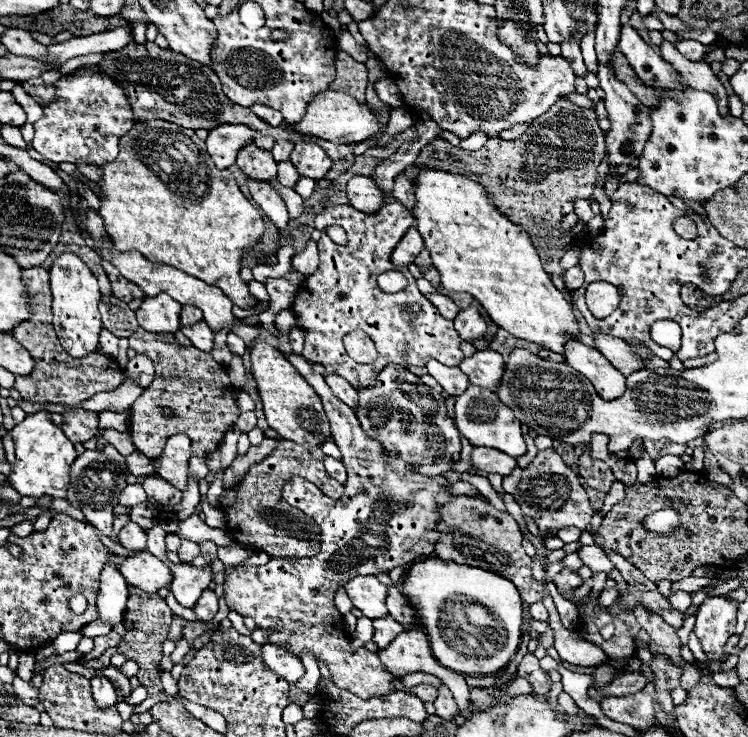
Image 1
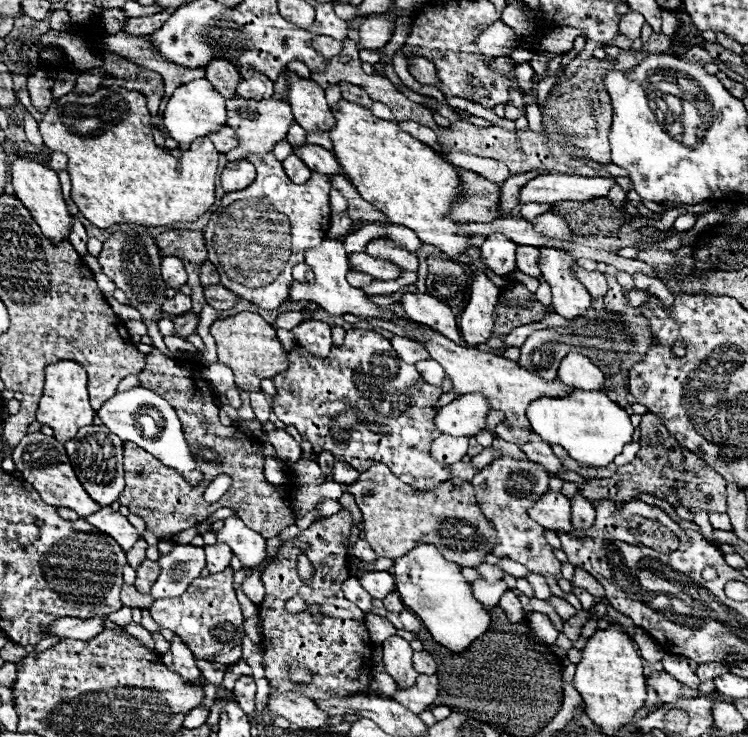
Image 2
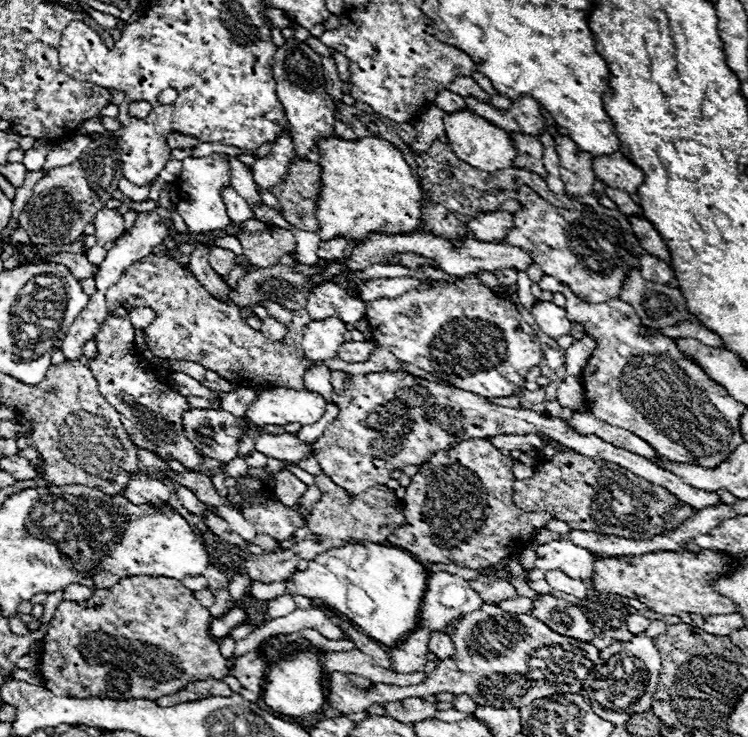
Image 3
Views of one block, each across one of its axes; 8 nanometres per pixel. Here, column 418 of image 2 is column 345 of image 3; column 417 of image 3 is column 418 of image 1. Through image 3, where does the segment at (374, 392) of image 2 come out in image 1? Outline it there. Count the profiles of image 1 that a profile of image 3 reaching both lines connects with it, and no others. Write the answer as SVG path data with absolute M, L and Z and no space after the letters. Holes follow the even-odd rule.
M386 366L372 388L358 388L356 416L364 432L384 446L392 458L408 464L444 464L462 450L454 420L446 414L444 398L406 368Z

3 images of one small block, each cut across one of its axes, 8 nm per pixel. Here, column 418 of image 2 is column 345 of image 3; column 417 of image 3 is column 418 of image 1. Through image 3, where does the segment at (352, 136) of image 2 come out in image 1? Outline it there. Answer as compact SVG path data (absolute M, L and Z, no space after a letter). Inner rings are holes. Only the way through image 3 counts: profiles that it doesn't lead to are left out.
M424 170L416 178L414 192L416 206L412 212L416 218L416 228L426 242L426 250L430 252L446 290L470 292L482 304L494 324L508 330L516 338L540 344L552 352L562 354L564 342L568 338L578 338L578 324L572 312L572 304L556 290L548 272L542 268L542 260L532 246L528 232L498 212L494 198L484 190L484 186L462 174L452 174L446 170Z

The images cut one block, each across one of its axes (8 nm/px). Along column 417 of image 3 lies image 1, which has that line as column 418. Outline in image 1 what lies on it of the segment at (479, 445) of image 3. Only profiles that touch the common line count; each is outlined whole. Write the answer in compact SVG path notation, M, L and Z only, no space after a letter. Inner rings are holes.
M286 352L286 358L294 364L294 368L308 380L308 384L322 398L324 412L330 420L332 438L338 444L340 452L344 452L344 464L348 470L346 490L340 500L333 500L324 495L314 484L306 482L304 478L288 480L282 492L284 500L316 520L316 524L322 530L320 554L312 558L270 558L270 562L264 566L238 568L226 578L224 596L230 610L238 612L240 616L254 618L258 628L268 630L268 642L288 648L288 652L292 652L294 656L300 656L300 652L304 650L312 652L316 660L324 662L326 668L332 672L334 684L338 688L354 692L364 700L372 696L382 696L394 690L394 686L390 684L392 674L384 668L376 652L370 652L366 648L356 648L354 652L350 652L352 648L350 638L344 630L344 618L334 606L334 596L336 590L342 588L352 576L378 576L380 572L390 572L396 566L404 566L422 556L430 556L434 552L434 544L440 538L440 532L436 530L436 522L438 522L438 508L446 502L446 486L442 484L440 476L438 478L420 476L412 472L412 464L396 458L388 458L382 444L364 434L354 410L348 408L342 400L336 400L336 396L332 396L332 390L324 382L324 376L312 372L314 366L312 362L292 352Z

